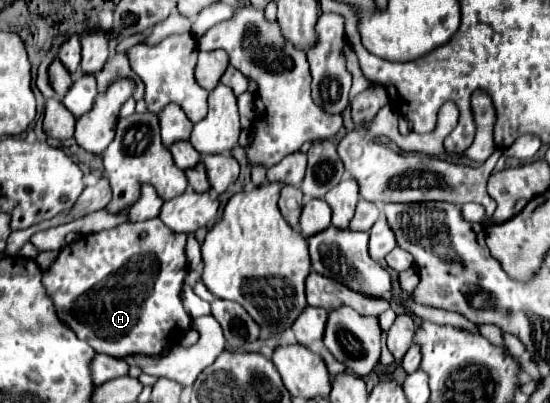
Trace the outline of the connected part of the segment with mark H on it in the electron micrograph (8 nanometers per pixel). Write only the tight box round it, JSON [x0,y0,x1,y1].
[42,218,192,358]

